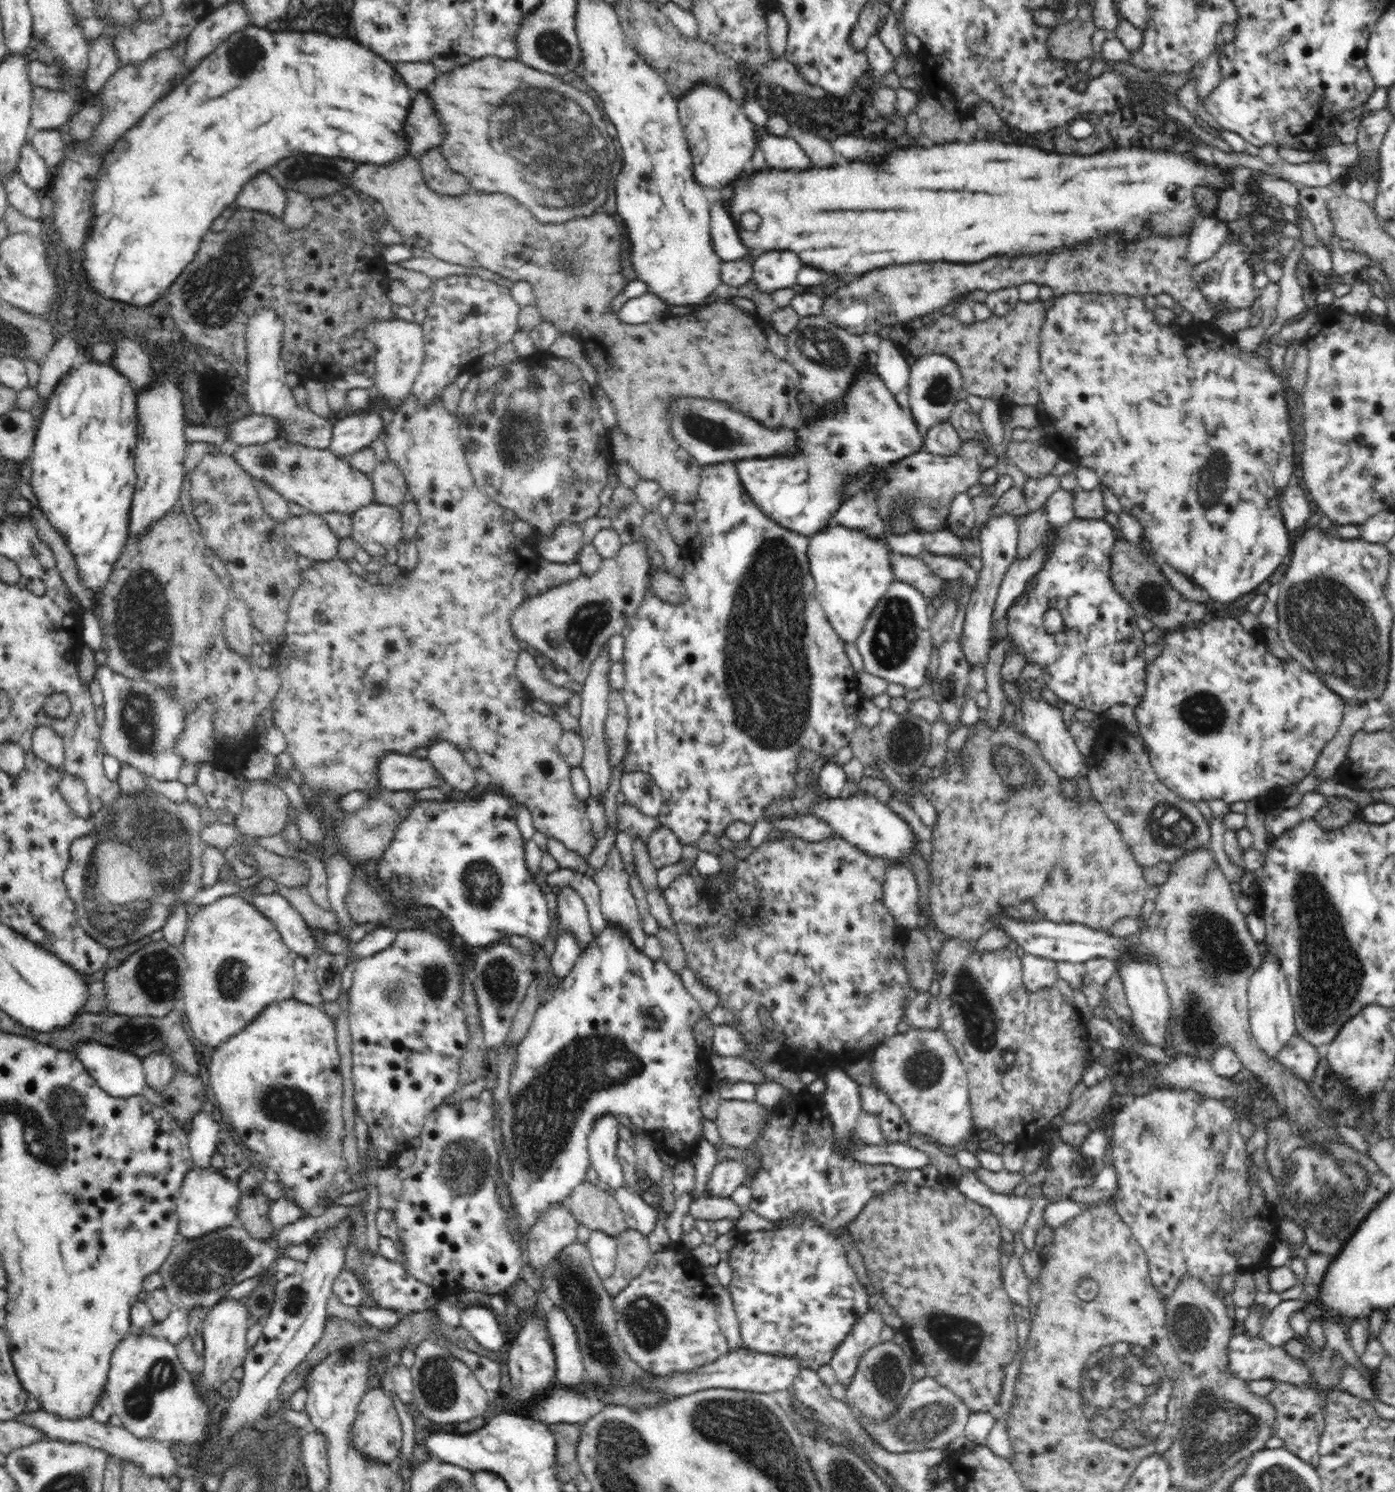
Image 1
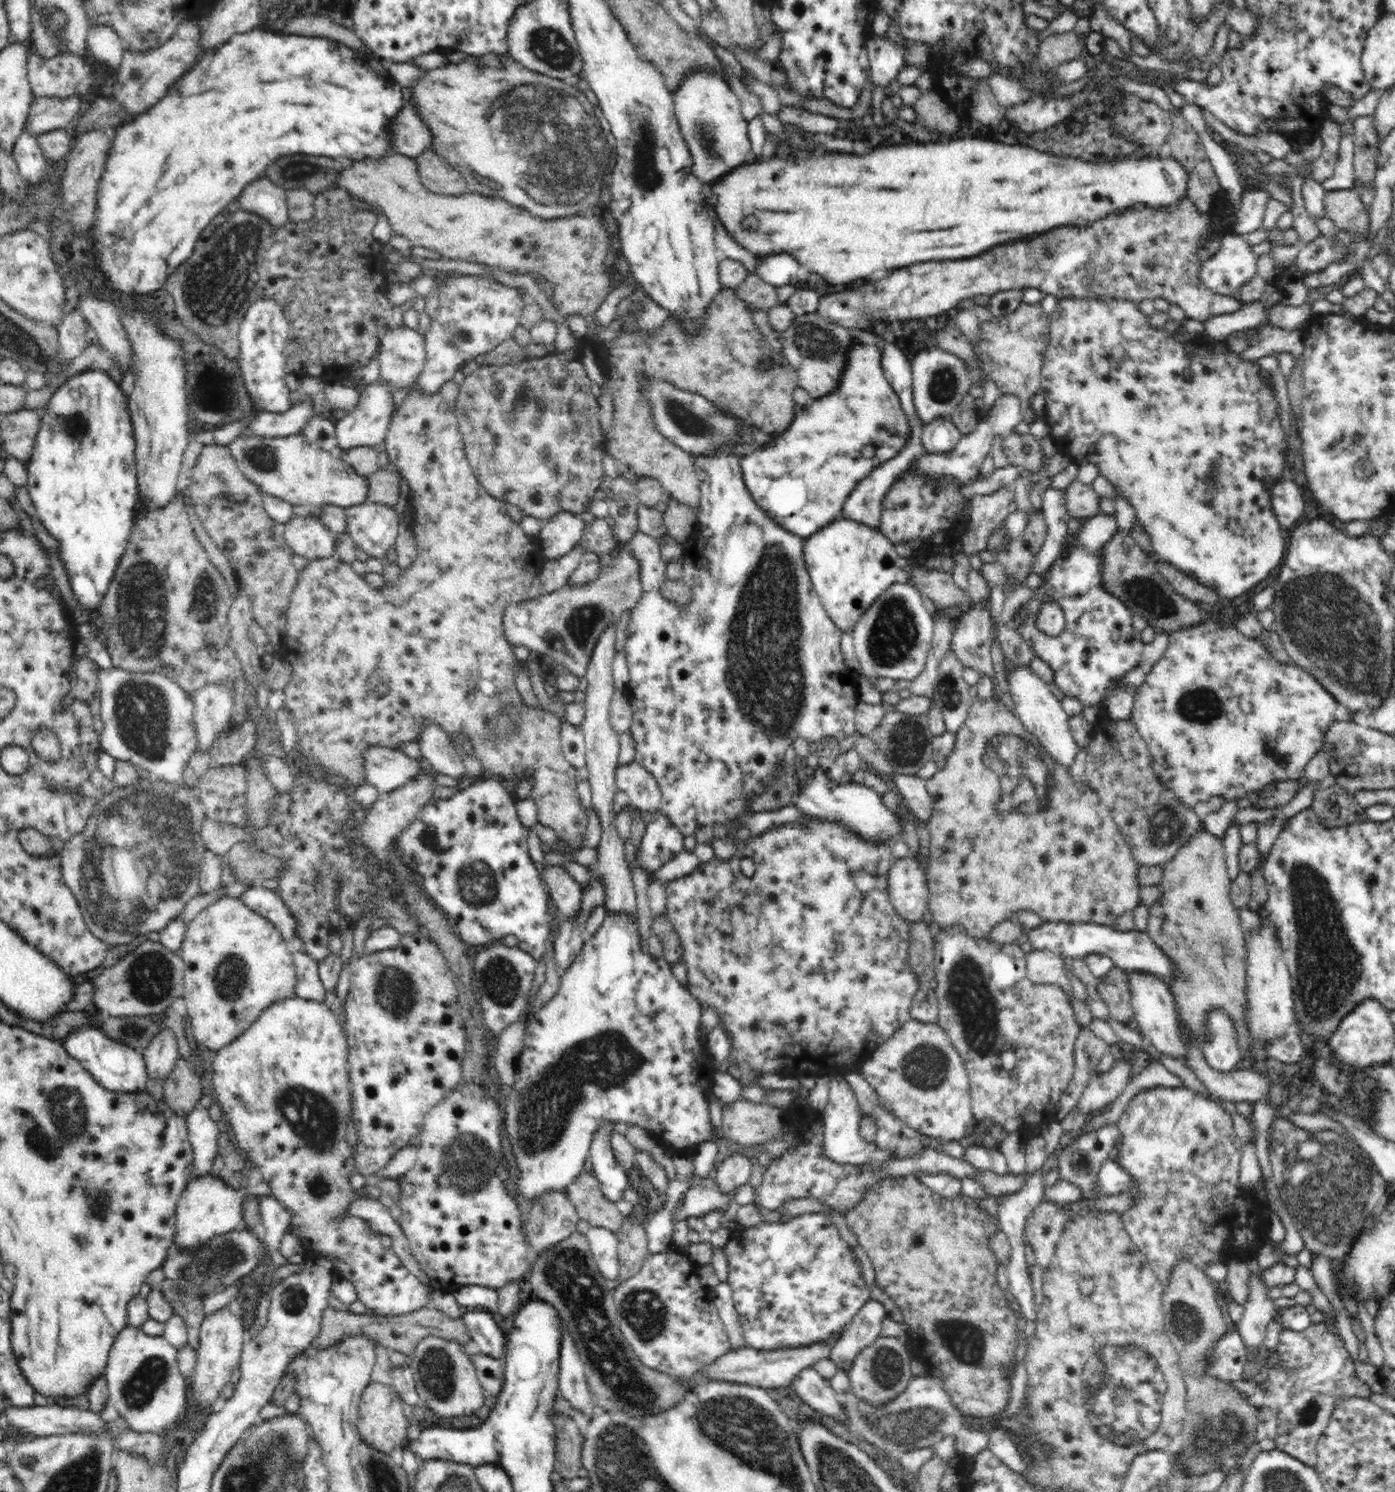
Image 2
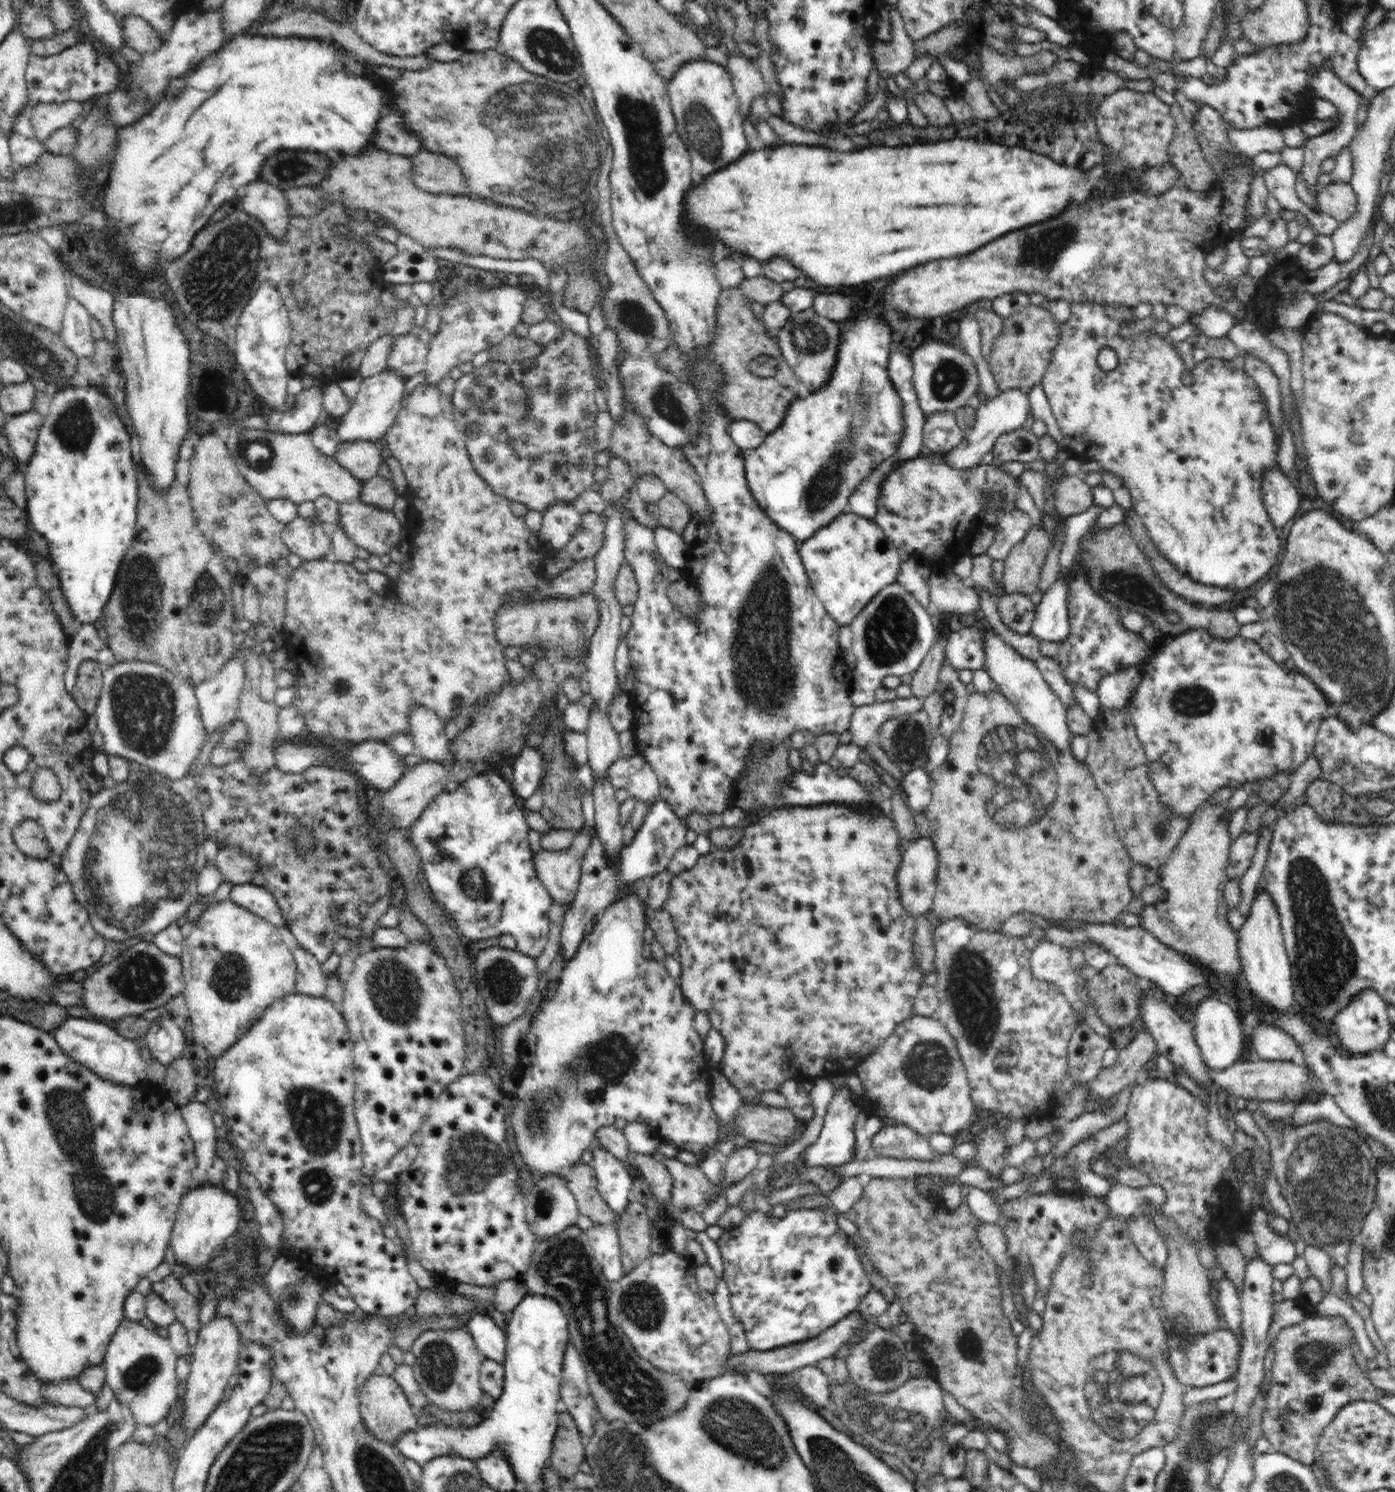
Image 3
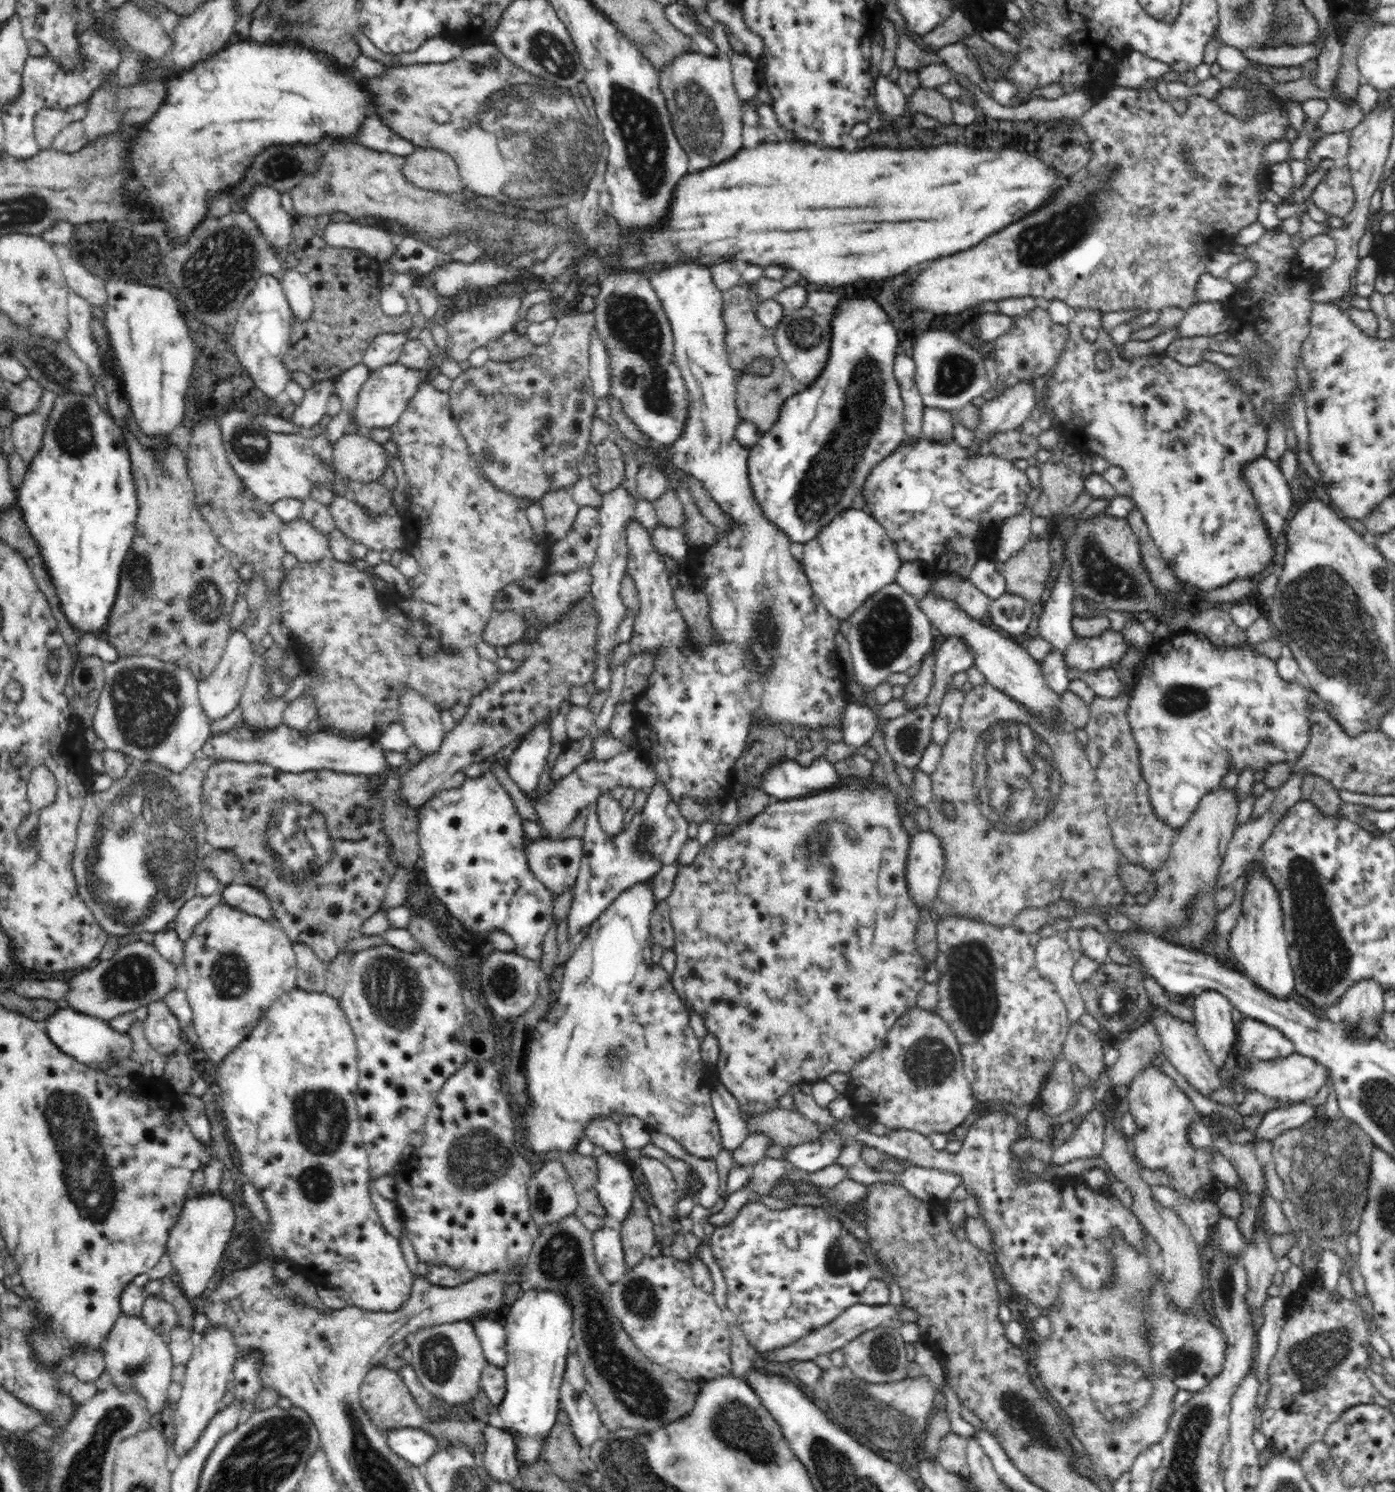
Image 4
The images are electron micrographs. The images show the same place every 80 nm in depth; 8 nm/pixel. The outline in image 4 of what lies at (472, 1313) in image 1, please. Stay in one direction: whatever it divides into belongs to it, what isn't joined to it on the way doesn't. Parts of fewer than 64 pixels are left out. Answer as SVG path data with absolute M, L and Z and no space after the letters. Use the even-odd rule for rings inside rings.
M486 1318L471 1322L480 1341L485 1360L504 1370L508 1362L505 1324Z

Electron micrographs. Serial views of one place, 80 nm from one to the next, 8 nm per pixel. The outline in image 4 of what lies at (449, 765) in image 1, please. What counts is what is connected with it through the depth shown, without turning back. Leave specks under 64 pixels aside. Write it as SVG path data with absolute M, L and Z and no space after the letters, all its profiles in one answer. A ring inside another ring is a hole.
M403 687L398 698L398 712L406 734L424 756L438 752L445 731L440 711L417 690Z

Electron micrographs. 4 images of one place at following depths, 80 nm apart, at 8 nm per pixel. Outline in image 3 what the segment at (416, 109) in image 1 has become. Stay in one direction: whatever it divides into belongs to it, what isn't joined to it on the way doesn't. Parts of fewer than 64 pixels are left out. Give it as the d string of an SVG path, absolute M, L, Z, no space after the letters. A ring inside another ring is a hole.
M390 110L390 114L386 114L384 118L380 118L378 136L374 138L374 142L376 142L376 148L407 157L418 154L423 148L420 137L414 136L404 126L402 113L394 110Z

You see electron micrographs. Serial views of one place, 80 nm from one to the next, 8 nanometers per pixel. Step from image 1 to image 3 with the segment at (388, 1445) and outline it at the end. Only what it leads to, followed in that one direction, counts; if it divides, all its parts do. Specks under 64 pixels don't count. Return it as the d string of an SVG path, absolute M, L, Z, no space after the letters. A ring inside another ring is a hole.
M372 1374L359 1396L361 1402L360 1413L366 1429L378 1440L394 1445L400 1436L415 1431L418 1422L418 1411L408 1402L408 1397L394 1381L393 1376L376 1376Z

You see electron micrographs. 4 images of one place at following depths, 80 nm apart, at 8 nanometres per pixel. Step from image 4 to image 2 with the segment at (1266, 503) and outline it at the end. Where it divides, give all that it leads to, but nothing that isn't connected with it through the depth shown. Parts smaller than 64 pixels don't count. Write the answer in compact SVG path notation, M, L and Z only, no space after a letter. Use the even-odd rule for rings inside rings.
M1284 478L1274 482L1269 491L1272 511L1276 513L1280 527L1283 530L1292 530L1294 524L1304 516L1303 490L1298 484Z

